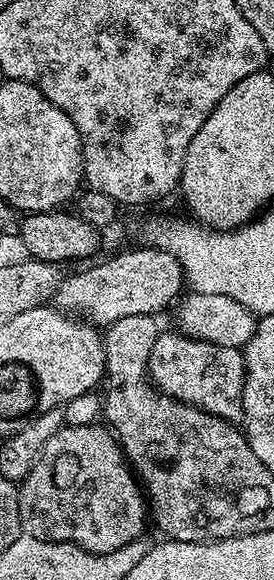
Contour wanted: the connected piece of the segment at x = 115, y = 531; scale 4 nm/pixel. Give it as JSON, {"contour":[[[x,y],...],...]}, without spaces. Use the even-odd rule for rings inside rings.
{"contour":[[[105,425],[67,426],[44,444],[40,460],[18,486],[23,535],[45,542],[71,542],[89,554],[107,554],[143,537],[148,526],[148,499],[117,438]]]}

